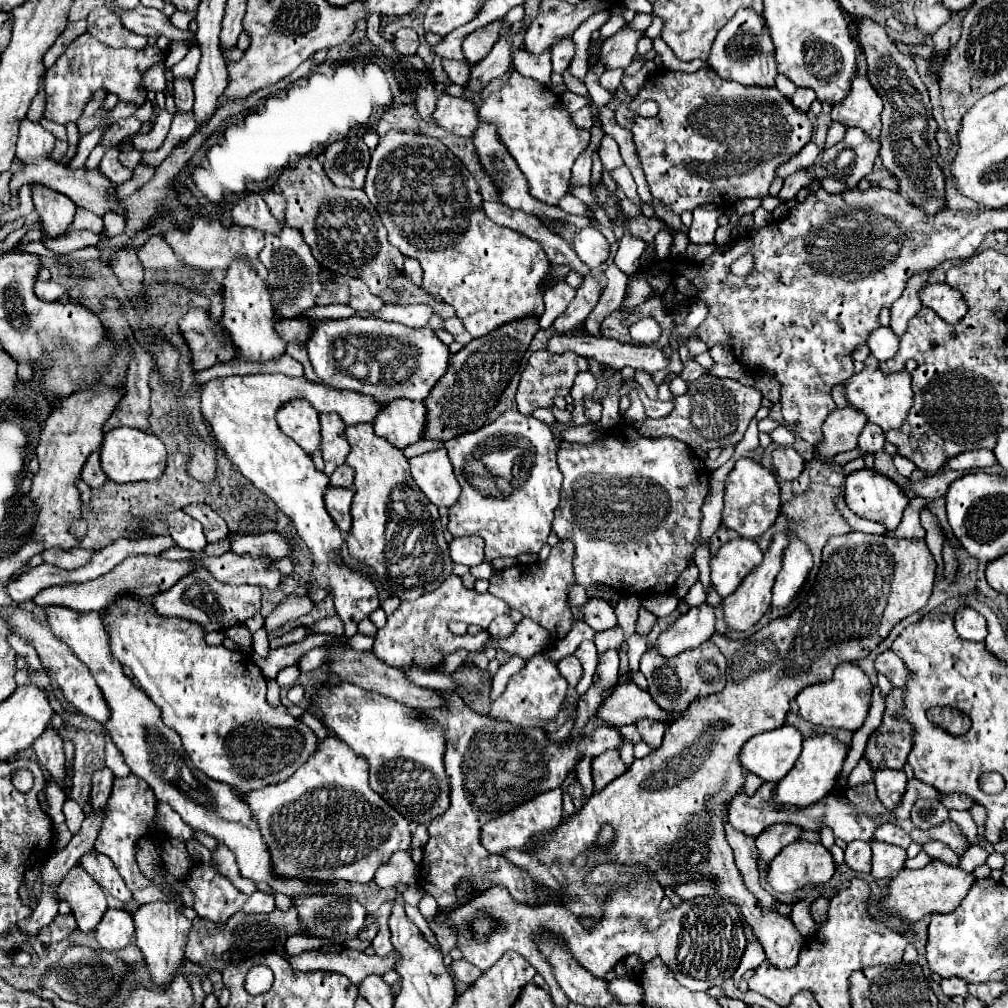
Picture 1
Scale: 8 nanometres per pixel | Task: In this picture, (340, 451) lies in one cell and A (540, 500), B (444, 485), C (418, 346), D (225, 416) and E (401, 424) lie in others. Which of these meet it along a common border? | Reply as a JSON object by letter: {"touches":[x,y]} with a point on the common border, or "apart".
{"A":"apart","B":"apart","C":"apart","D":{"touches":[337,414]},"E":"apart"}

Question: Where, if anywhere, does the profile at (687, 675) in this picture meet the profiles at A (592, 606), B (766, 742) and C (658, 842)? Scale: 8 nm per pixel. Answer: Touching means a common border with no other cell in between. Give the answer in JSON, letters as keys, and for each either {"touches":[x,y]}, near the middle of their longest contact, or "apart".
{"A":"apart","B":"apart","C":{"touches":[714,692]}}

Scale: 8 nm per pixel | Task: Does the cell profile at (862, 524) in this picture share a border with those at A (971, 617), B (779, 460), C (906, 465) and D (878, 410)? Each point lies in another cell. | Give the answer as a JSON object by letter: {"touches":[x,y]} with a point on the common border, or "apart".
{"A":"apart","B":"apart","C":"apart","D":"apart"}

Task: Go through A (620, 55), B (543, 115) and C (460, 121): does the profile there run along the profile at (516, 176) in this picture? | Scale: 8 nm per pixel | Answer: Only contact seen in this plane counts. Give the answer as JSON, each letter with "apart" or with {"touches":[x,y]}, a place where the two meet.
{"A":"apart","B":{"touches":[516,163]},"C":{"touches":[476,127]}}

